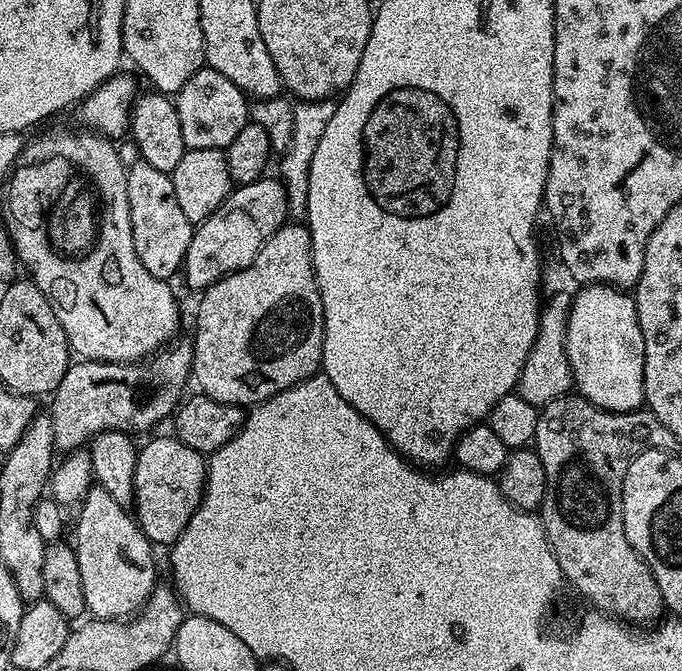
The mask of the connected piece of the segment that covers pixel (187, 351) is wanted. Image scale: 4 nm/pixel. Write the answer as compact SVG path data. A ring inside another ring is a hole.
M188 338L177 339L148 359L130 364L82 359L69 363L62 382L50 396L57 449L64 454L83 449L100 432L151 433L155 424L179 409L192 379L192 340Z

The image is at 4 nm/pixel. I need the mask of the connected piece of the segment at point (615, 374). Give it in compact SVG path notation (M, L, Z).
M589 284L572 298L572 309L566 326L566 352L572 370L575 391L594 406L607 412L635 412L644 404L644 363L646 346L638 322L635 295L610 284Z

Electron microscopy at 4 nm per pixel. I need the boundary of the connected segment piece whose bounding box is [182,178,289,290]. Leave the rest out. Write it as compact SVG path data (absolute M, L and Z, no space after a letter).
M261 178L233 187L231 194L218 206L218 210L211 212L201 224L195 225L192 237L190 238L190 250L186 250L182 277L192 288L203 290L209 288L214 282L218 282L223 276L230 275L231 272L242 270L258 258L258 250L266 246L266 242L274 235L278 229L289 219L287 208L287 191L280 178L268 180Z

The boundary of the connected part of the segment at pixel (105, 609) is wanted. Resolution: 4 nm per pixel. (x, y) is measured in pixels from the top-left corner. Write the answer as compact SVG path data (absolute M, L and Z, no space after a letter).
M99 486L89 488L78 511L80 517L76 520L74 547L78 558L78 570L82 570L85 607L95 619L123 621L138 613L157 588L156 556L152 553L154 545L140 529L135 515L118 502L114 502L114 498L105 488Z

